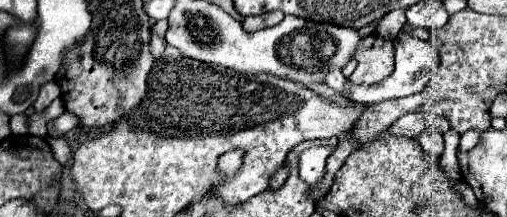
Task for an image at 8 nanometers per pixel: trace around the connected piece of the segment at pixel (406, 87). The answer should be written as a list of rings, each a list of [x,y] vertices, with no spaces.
[[[397,36],[395,38],[395,70],[391,76],[387,76],[383,82],[375,84],[375,86],[355,86],[355,84],[347,84],[349,90],[349,100],[351,102],[365,102],[365,104],[377,104],[377,102],[385,102],[385,100],[393,100],[393,98],[405,98],[411,94],[421,92],[427,86],[427,80],[431,80],[433,72],[439,66],[439,52],[437,48],[427,42],[427,40],[419,40],[413,36]]]

